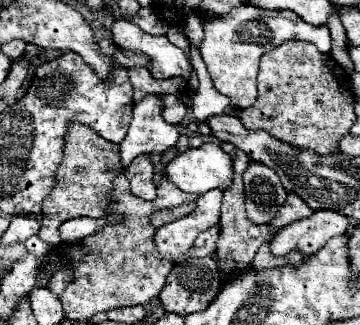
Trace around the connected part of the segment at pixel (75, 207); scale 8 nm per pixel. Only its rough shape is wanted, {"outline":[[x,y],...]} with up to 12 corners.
{"outline":[[72,124],[38,238],[70,218],[104,218],[120,146]]}

